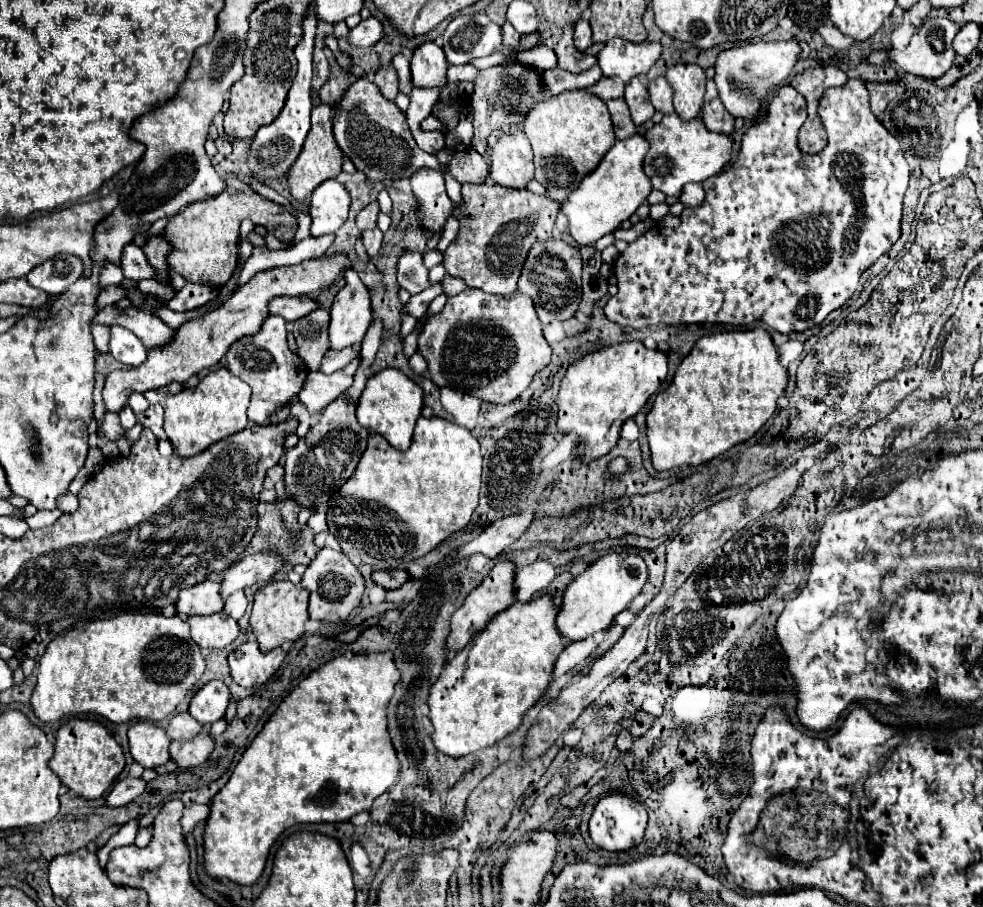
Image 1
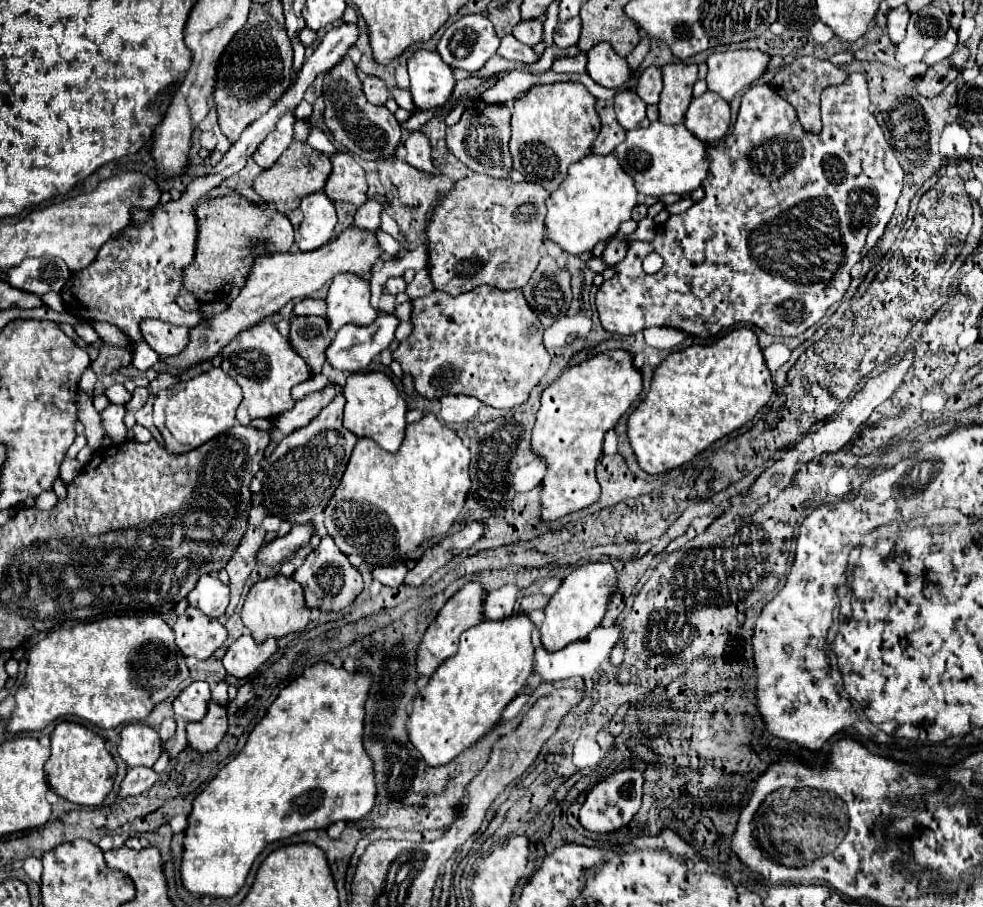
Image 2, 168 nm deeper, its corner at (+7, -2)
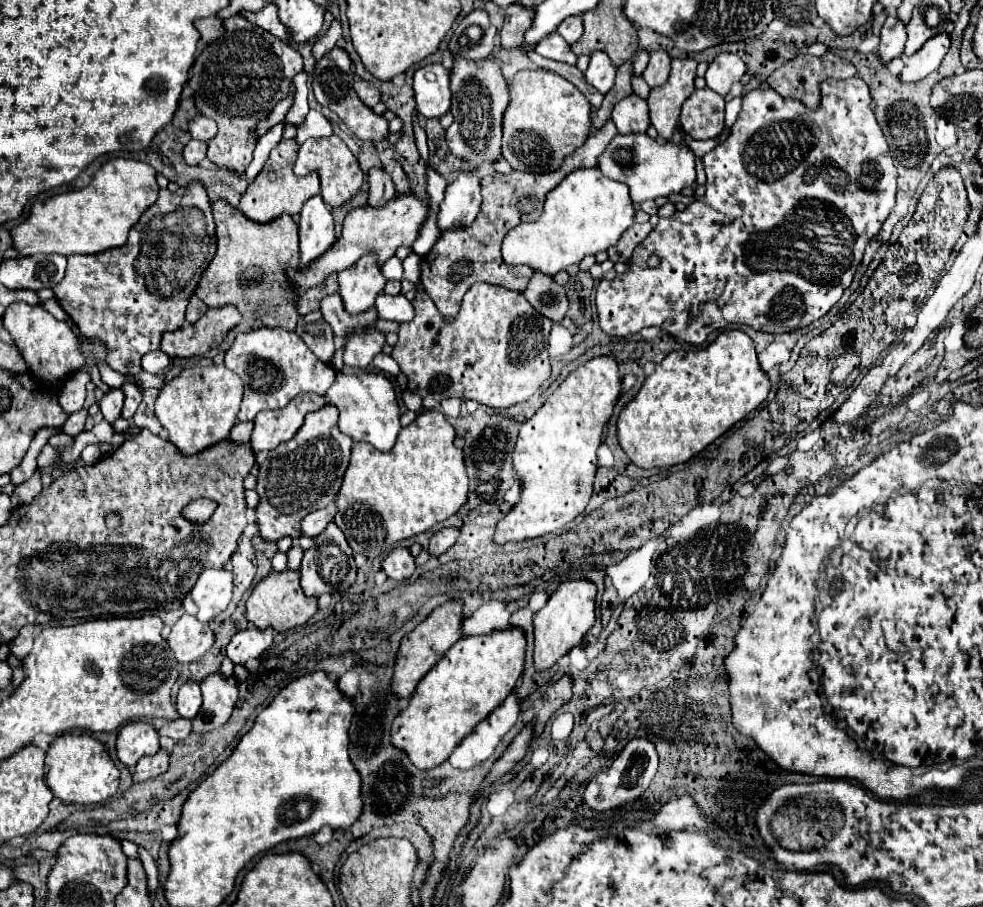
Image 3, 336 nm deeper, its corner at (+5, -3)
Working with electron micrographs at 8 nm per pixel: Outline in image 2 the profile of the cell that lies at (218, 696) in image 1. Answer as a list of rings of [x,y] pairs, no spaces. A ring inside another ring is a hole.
[[[193,682],[187,686],[173,702],[175,716],[183,722],[199,722],[205,718],[211,700],[211,690],[207,682]]]

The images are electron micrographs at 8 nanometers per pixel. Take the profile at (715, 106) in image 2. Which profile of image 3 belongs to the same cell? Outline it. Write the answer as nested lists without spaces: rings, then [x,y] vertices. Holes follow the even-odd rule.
[[[695,89],[683,103],[681,127],[693,139],[715,139],[723,131],[725,101],[721,95],[705,89]]]

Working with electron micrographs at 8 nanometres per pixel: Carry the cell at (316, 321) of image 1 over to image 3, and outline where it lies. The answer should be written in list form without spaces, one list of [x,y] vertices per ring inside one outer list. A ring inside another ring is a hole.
[[[313,311],[309,315],[303,315],[297,321],[297,329],[295,333],[307,343],[307,347],[325,363],[331,361],[333,353],[335,353],[335,345],[333,345],[333,331],[331,325],[323,319],[321,311]]]

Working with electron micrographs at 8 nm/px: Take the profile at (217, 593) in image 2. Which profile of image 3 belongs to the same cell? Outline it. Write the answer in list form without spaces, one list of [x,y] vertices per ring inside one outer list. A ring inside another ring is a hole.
[[[205,569],[201,571],[195,587],[191,589],[191,597],[199,607],[196,618],[209,623],[215,615],[219,615],[231,601],[233,591],[233,573],[225,569]]]

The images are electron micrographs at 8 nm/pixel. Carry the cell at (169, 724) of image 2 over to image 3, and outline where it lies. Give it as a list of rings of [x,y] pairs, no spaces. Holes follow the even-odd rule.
[[[173,719],[173,721],[165,721],[165,725],[159,729],[159,735],[167,735],[175,741],[183,741],[187,735],[191,733],[191,721],[189,719]]]

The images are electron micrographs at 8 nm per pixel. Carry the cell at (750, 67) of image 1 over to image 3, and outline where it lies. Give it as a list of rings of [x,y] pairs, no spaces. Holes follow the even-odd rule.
[[[733,53],[717,55],[705,73],[707,87],[725,97],[731,91],[731,85],[745,75],[745,63]]]

